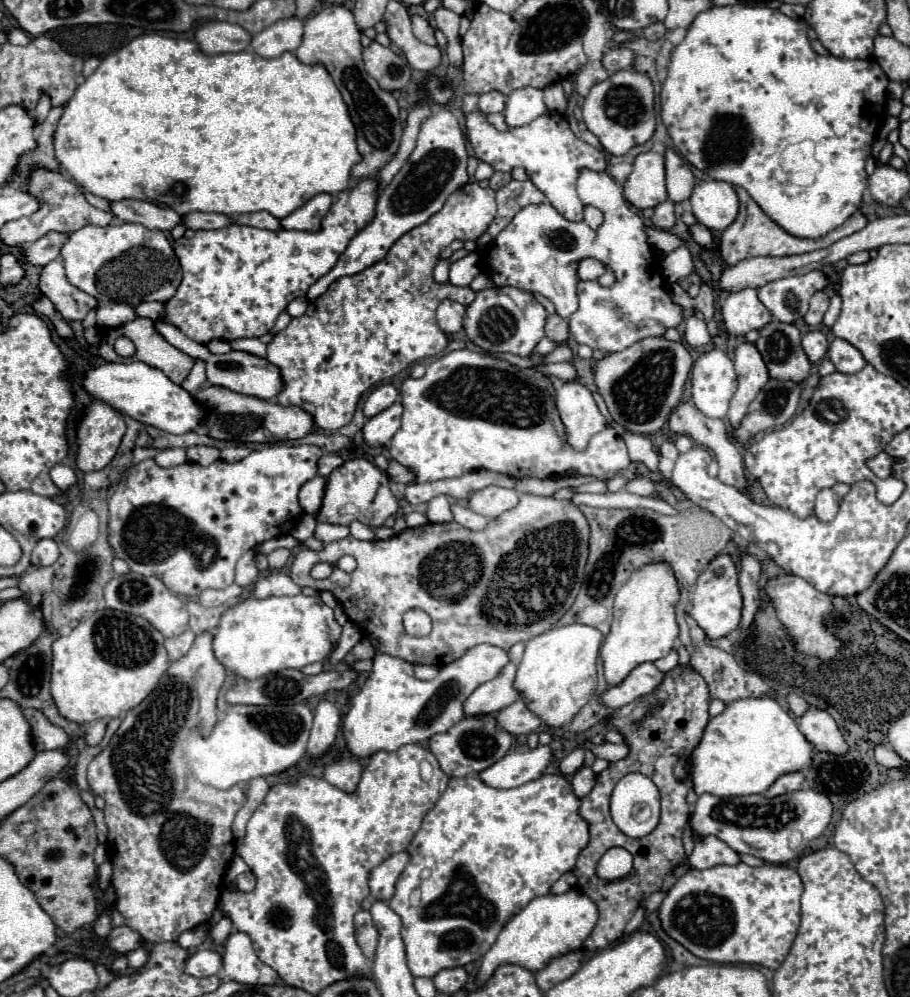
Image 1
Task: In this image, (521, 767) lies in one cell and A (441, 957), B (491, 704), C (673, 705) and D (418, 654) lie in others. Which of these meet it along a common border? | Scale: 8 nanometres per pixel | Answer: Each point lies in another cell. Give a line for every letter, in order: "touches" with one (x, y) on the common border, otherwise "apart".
A: touches (512, 787)
B: apart
C: apart
D: apart

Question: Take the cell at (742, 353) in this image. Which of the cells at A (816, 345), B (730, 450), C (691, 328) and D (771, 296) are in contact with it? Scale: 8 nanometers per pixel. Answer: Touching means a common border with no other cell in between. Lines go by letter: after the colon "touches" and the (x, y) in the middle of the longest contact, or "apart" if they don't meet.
A: apart
B: touches (727, 424)
C: apart
D: apart

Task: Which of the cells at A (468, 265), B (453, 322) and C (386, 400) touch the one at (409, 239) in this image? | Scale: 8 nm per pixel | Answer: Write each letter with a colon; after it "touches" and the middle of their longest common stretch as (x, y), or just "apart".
A: touches (458, 285)
B: touches (437, 322)
C: touches (382, 382)

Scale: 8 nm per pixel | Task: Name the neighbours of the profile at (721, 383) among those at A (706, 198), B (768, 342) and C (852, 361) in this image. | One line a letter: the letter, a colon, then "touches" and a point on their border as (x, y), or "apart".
A: apart
B: apart
C: apart

